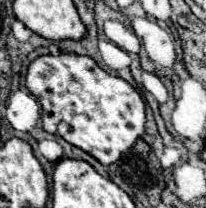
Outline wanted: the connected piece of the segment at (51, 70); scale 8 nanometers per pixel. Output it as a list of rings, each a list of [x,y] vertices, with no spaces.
[[[87,55],[37,57],[29,65],[25,85],[41,105],[43,129],[87,151],[101,165],[119,161],[145,133],[145,101],[141,93],[121,77],[103,71]]]

